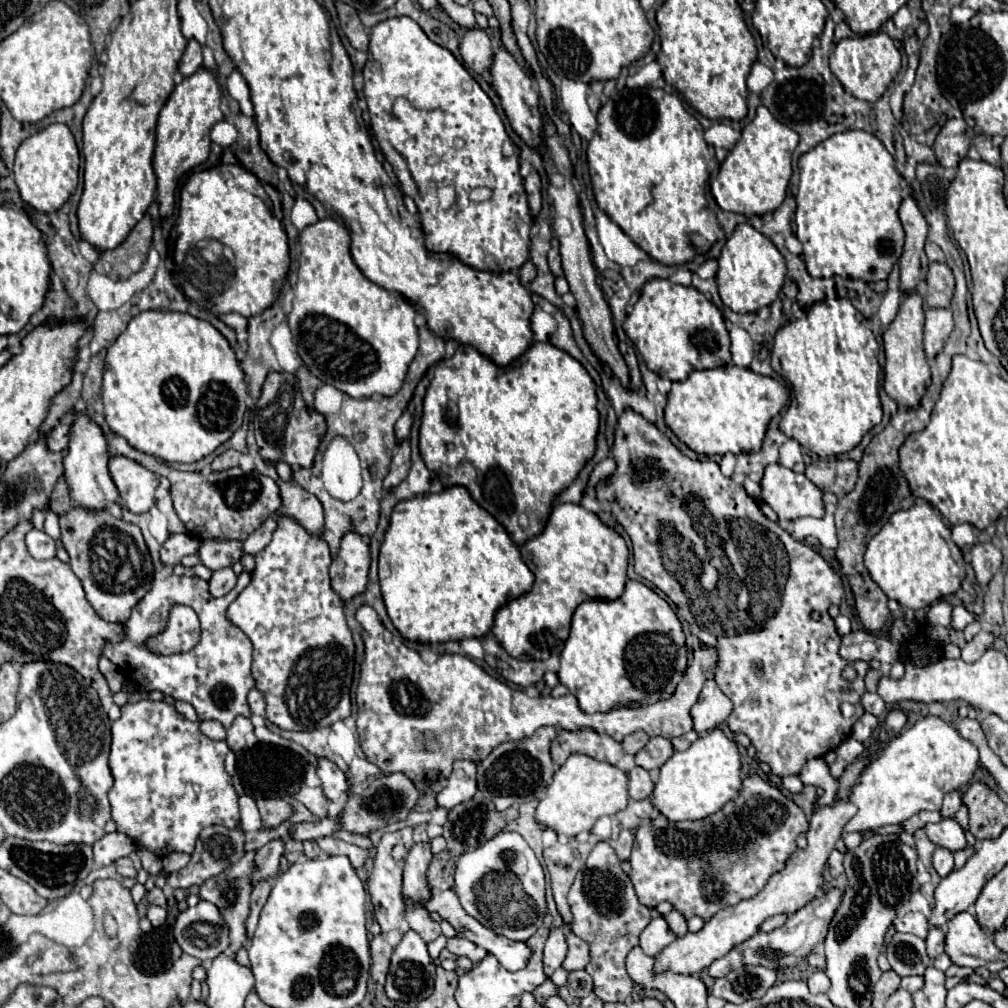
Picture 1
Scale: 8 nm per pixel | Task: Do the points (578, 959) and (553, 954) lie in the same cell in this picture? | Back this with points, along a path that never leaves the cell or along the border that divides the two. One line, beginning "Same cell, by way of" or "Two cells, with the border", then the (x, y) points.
Two cells, with the border (562, 967), (562, 964), (566, 959), (568, 951), (568, 945), (566, 942), (567, 930)

